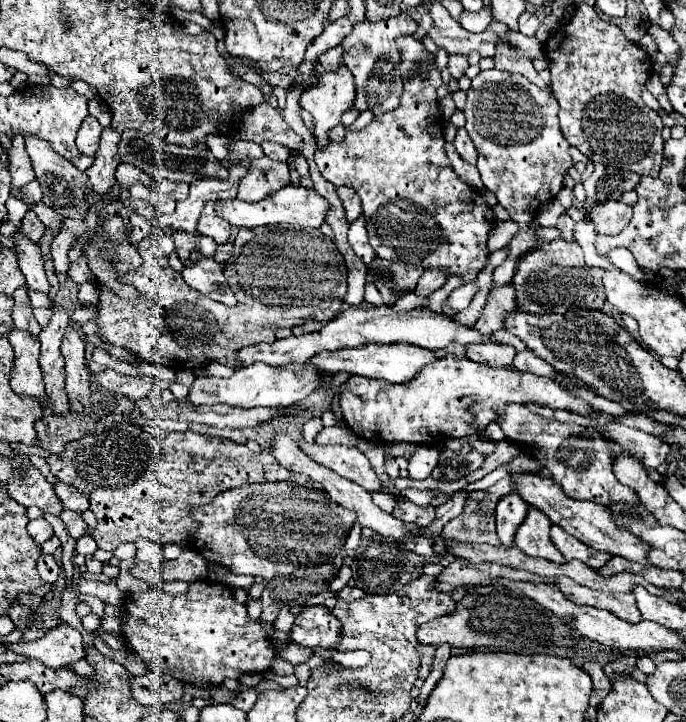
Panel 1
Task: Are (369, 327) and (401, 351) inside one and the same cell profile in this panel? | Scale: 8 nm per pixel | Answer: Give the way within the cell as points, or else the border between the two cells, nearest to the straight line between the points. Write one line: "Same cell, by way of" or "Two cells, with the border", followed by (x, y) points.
Two cells, with the border (309, 361), (310, 358), (325, 351), (359, 348), (360, 346), (370, 345), (372, 342), (380, 344), (408, 342), (408, 344), (434, 351)

